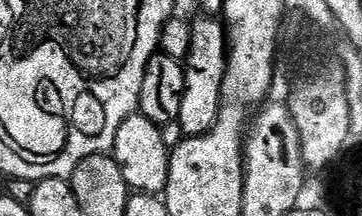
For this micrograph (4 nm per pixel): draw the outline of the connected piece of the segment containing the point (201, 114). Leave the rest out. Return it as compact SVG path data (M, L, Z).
M201 18L198 24L192 25L193 37L189 55L183 61L185 69L185 89L183 106L179 106L177 124L181 136L202 136L215 126L221 109L221 91L225 81L225 61L227 59L227 29L220 19Z

